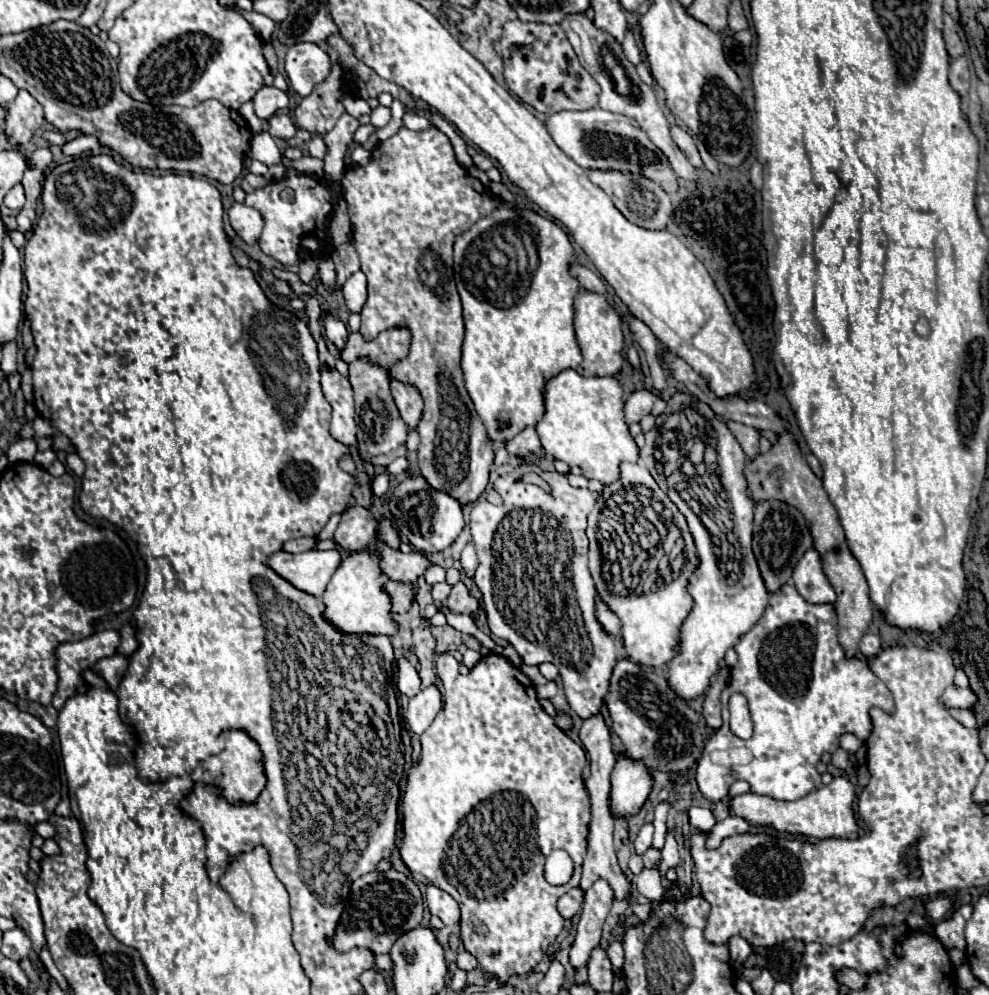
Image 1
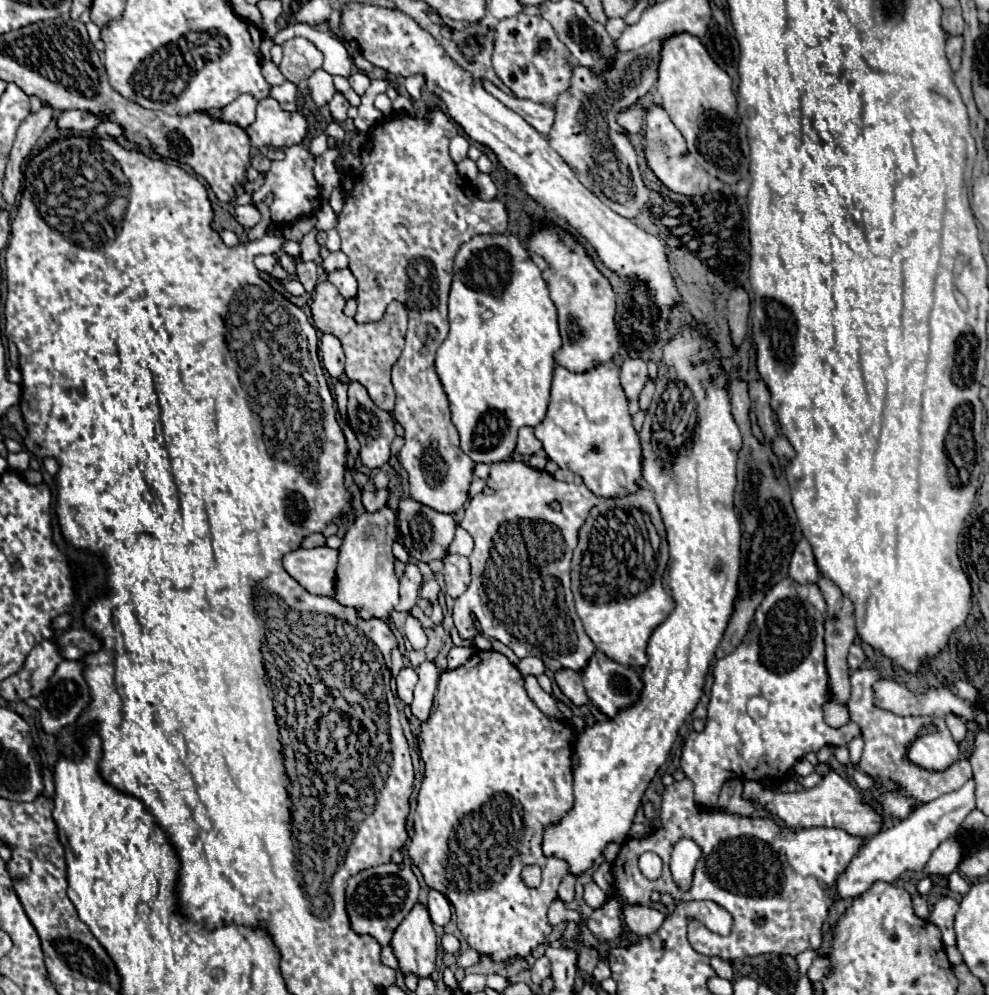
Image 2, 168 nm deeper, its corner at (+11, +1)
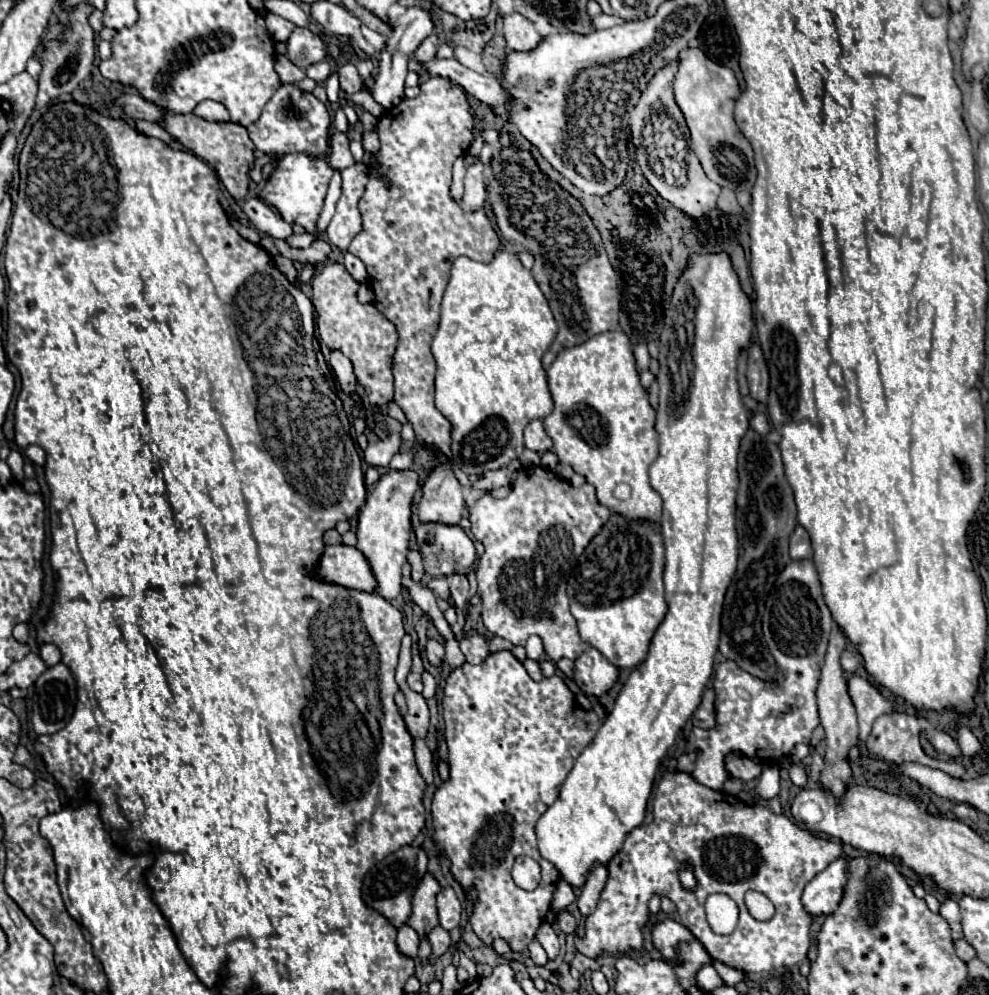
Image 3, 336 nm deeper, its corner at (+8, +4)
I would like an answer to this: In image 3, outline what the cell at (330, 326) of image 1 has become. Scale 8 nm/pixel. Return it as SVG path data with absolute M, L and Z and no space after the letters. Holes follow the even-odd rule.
M333 349L333 351L331 351L329 365L333 367L341 389L343 389L345 393L351 393L351 395L353 395L353 393L357 391L357 379L355 379L355 375L353 375L353 365L351 365L351 361L349 361L341 351Z

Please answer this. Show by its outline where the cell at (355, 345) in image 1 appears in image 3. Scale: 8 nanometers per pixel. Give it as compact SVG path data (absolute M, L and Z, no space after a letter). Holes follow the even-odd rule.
M339 263L325 265L313 277L313 305L317 311L319 337L329 349L343 351L353 367L359 385L363 387L371 405L387 405L393 399L393 373L391 363L399 343L397 327L383 317L373 305L361 305L355 297L359 283Z

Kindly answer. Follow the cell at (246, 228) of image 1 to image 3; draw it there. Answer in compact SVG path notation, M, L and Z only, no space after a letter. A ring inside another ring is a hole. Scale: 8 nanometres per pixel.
M247 199L243 205L243 211L261 233L267 233L275 239L287 239L293 235L291 225L279 219L261 199Z

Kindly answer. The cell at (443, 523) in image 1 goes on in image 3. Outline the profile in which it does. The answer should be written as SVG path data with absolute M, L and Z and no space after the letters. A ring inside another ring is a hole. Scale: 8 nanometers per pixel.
M419 523L415 527L417 549L423 555L423 567L429 575L451 575L451 573L467 573L475 563L475 545L467 537L467 533L459 525L445 525L445 523Z

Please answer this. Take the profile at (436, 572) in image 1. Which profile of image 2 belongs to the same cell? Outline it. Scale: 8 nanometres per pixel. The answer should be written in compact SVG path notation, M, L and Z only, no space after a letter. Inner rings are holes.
M458 525L456 536L449 546L448 553L457 553L468 557L472 553L473 546L474 543L471 536Z

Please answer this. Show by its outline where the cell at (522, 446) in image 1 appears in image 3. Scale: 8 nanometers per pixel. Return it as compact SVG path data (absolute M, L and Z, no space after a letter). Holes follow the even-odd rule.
M531 421L525 427L525 447L537 453L545 453L553 449L553 441L551 437L547 437L545 429L543 429L543 421Z

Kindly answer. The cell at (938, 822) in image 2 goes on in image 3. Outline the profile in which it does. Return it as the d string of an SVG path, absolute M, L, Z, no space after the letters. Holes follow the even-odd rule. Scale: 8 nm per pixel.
M843 855L807 883L803 891L803 905L809 913L829 915L839 907L845 885L849 881L847 863L849 863L849 857Z

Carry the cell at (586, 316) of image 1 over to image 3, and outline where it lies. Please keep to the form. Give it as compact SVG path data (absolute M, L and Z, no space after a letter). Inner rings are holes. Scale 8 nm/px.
M513 147L499 149L493 155L491 177L489 177L487 187L489 187L489 199L497 215L497 225L503 239L511 243L513 251L529 251L535 255L535 265L531 271L543 295L547 297L549 307L559 325L559 333L543 357L543 367L547 369L555 361L559 351L563 349L581 345L599 333L617 331L619 329L617 315L621 310L619 273L615 273L615 269L611 267L607 253L603 249L601 237L597 229L593 227L591 219L581 211L581 205L569 193L565 193L559 185L551 183L545 175L539 173L539 167L531 159L529 151L517 151Z

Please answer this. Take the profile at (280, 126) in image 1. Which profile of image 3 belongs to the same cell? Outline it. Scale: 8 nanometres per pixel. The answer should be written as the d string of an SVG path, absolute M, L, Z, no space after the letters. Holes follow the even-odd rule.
M281 85L275 95L265 103L261 117L247 127L255 147L267 155L285 155L285 153L321 153L329 149L329 111L317 101L311 93L303 93L293 85Z

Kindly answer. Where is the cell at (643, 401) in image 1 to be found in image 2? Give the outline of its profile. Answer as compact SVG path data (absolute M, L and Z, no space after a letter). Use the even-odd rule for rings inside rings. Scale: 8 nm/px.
M628 358L622 362L622 368L620 368L620 380L622 380L622 388L628 396L628 400L636 400L640 390L644 388L646 384L646 376L648 376L648 370L646 370L646 362L640 360L640 358Z

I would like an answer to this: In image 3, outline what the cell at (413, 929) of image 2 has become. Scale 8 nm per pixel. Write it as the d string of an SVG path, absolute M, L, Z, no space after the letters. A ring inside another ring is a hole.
M427 873L419 885L419 889L413 895L413 909L407 919L407 925L415 929L419 939L425 939L437 925L437 905L435 905L435 895L439 893L439 883Z

